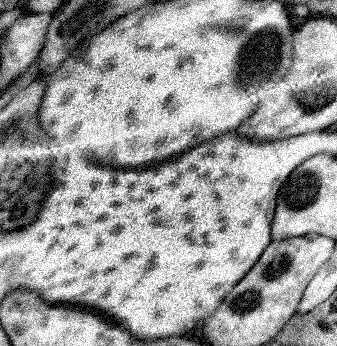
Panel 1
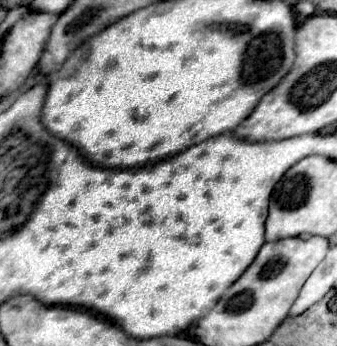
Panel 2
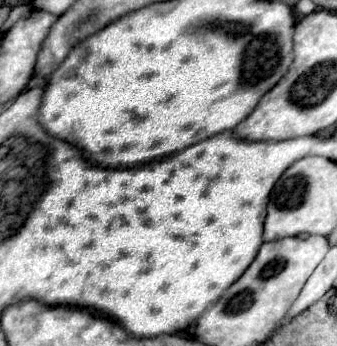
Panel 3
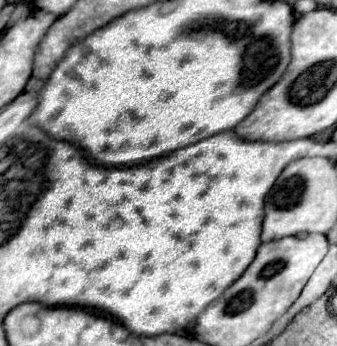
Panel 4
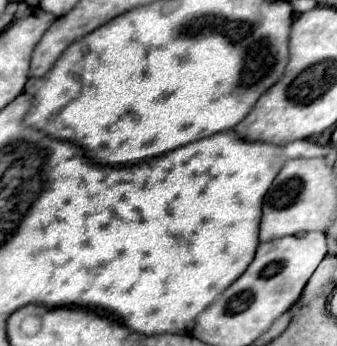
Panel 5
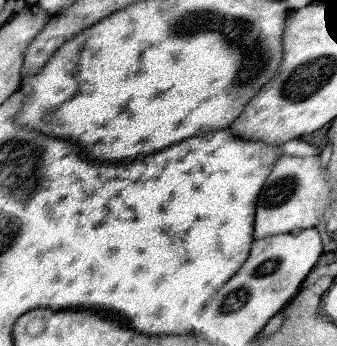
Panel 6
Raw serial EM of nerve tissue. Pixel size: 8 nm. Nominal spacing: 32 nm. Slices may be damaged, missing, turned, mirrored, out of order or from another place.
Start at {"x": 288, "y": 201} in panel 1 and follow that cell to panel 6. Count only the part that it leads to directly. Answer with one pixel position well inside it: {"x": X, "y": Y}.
{"x": 296, "y": 195}

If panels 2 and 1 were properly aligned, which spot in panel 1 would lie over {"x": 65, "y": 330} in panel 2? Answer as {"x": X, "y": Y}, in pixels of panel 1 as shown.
{"x": 70, "y": 329}

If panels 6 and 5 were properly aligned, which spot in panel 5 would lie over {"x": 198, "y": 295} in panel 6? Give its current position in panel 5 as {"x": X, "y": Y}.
{"x": 202, "y": 297}

